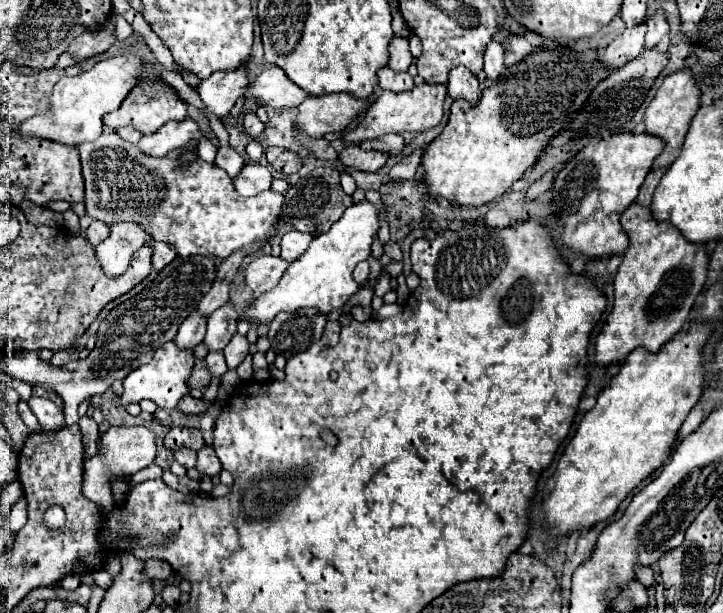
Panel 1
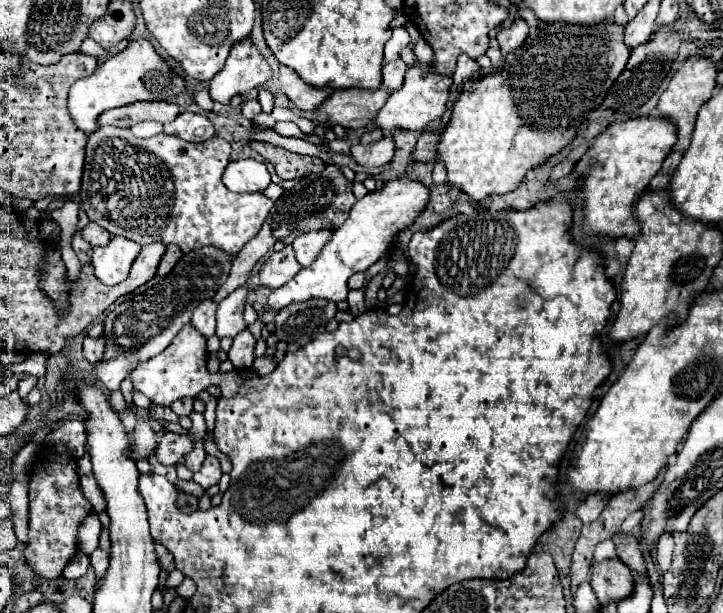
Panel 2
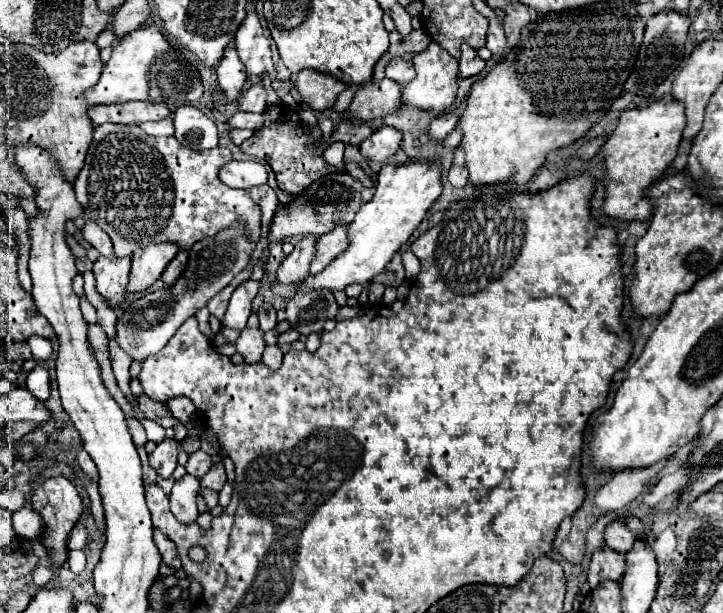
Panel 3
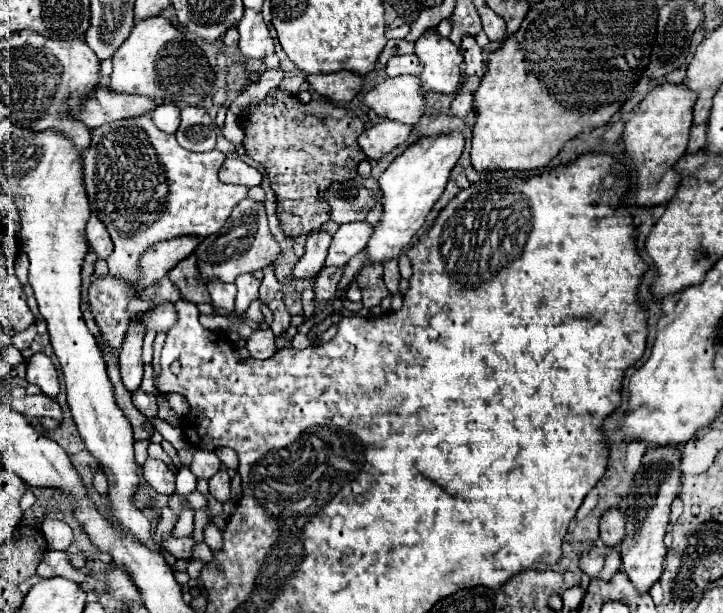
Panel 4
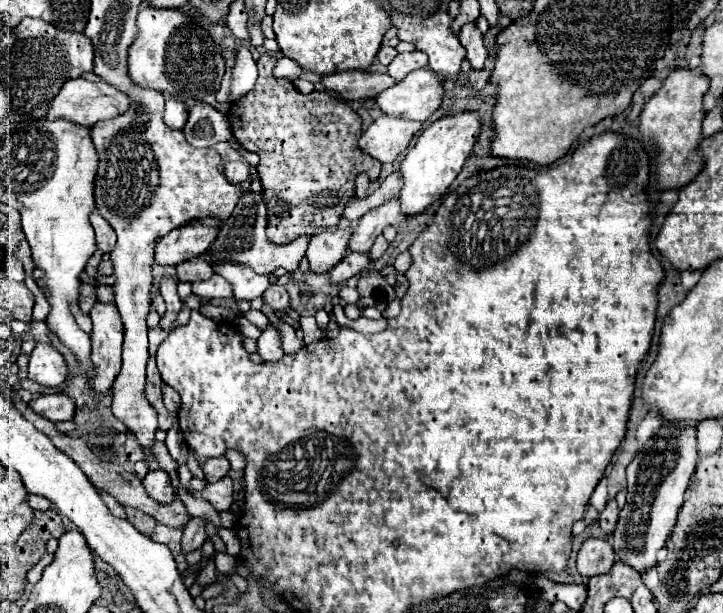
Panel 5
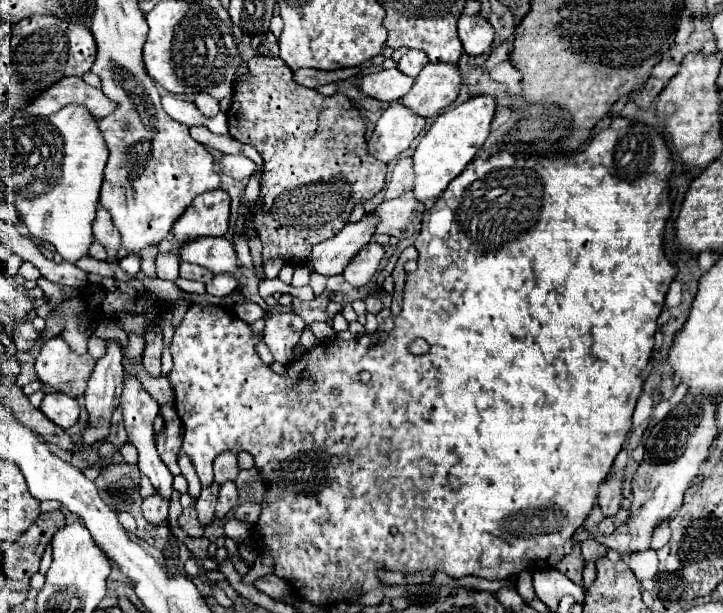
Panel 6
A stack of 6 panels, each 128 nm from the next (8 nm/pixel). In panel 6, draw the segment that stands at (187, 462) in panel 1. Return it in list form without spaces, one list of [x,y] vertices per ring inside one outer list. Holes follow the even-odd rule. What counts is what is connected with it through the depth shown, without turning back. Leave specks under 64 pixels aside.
[[[222,452],[214,460],[214,482],[222,484],[228,480],[234,480],[238,476],[238,464],[236,464],[236,454],[234,452]]]

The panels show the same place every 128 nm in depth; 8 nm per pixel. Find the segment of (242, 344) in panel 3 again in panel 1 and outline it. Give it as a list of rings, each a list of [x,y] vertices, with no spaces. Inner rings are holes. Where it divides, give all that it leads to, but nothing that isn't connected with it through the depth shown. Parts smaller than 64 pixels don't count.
[[[240,334],[232,336],[232,340],[224,348],[224,358],[226,358],[228,370],[236,370],[236,366],[246,358],[248,348],[250,348],[250,344],[248,344],[248,340],[244,336],[240,336]]]

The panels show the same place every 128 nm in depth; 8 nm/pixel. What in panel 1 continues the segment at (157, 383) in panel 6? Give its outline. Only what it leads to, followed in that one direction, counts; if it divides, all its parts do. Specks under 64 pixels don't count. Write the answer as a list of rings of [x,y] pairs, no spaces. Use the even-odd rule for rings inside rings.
[[[190,394],[184,396],[177,404],[177,408],[187,415],[202,414],[202,412],[208,410],[208,407],[208,404],[203,399],[192,398]]]

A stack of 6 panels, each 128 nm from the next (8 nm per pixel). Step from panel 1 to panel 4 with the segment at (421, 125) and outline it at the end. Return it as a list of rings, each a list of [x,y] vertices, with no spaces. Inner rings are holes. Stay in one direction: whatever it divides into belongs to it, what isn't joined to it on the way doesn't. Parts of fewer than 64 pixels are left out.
[[[438,34],[420,36],[416,40],[416,56],[424,64],[420,84],[426,92],[456,94],[462,54],[450,40]]]

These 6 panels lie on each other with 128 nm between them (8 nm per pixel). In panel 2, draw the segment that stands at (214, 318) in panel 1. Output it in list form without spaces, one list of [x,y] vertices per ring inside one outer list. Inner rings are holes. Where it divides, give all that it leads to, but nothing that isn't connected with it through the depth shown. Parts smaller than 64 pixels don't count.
[[[242,286],[236,292],[232,292],[230,296],[226,296],[216,310],[216,336],[222,338],[234,338],[238,332],[242,332],[246,328],[244,324],[244,304],[246,304],[246,292],[248,288]]]

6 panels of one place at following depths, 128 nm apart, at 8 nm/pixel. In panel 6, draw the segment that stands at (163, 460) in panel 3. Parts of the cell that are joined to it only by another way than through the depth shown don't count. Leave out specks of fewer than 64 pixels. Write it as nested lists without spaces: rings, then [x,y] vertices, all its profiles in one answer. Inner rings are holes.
[[[158,492],[144,498],[142,514],[150,524],[164,524],[168,520],[168,498],[160,496]]]

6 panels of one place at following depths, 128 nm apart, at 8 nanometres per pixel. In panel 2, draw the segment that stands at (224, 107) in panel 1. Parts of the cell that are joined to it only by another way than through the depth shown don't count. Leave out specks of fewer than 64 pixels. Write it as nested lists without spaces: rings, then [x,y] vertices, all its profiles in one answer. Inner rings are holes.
[[[248,38],[246,44],[236,44],[236,48],[232,48],[224,68],[208,82],[210,98],[212,102],[230,106],[232,96],[246,94],[272,78],[272,68]]]

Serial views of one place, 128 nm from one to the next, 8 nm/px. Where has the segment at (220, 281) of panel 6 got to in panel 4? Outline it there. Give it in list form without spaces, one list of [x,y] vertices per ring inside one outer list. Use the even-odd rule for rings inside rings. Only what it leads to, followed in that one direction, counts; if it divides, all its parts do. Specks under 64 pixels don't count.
[[[216,284],[216,288],[208,288],[212,306],[218,310],[234,312],[234,298],[236,298],[236,284]]]

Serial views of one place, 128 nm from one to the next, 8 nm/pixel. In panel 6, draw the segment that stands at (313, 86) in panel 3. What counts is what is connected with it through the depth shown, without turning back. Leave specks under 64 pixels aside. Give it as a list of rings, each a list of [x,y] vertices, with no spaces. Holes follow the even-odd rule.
[[[398,68],[380,70],[380,72],[358,78],[360,92],[382,102],[398,100],[400,96],[404,96],[404,92],[408,92],[408,88],[412,88],[412,84],[414,84],[414,78],[402,76]]]

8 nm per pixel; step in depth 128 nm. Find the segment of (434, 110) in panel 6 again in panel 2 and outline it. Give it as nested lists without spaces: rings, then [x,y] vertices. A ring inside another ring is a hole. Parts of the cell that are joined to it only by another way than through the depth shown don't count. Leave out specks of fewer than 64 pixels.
[[[334,90],[312,114],[314,122],[322,126],[340,124],[344,128],[364,128],[374,120],[376,112],[388,100],[388,90]]]

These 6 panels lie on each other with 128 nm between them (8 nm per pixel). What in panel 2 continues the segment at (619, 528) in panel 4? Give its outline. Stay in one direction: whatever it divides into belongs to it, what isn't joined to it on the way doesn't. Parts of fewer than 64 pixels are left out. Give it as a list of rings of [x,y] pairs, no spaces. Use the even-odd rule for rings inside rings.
[[[618,534],[614,538],[614,544],[616,544],[616,552],[618,552],[618,558],[636,574],[640,576],[646,576],[646,562],[644,562],[644,556],[642,556],[642,550],[640,550],[640,544],[636,544],[636,538],[632,534]]]

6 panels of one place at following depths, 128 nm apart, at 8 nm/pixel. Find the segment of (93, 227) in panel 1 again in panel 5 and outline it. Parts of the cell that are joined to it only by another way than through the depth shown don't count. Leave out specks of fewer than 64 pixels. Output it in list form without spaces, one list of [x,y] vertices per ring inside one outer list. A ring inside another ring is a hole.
[[[92,212],[92,214],[90,214],[90,224],[92,224],[94,230],[96,230],[98,250],[102,250],[104,254],[112,252],[112,248],[114,248],[114,244],[116,244],[116,234],[114,234],[114,230],[110,228],[110,224],[108,224],[98,212]]]

